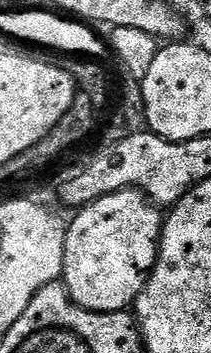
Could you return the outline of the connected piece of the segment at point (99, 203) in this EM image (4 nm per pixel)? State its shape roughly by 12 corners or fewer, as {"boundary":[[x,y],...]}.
{"boundary":[[141,189],[81,206],[66,225],[66,294],[129,310],[164,220]]}

